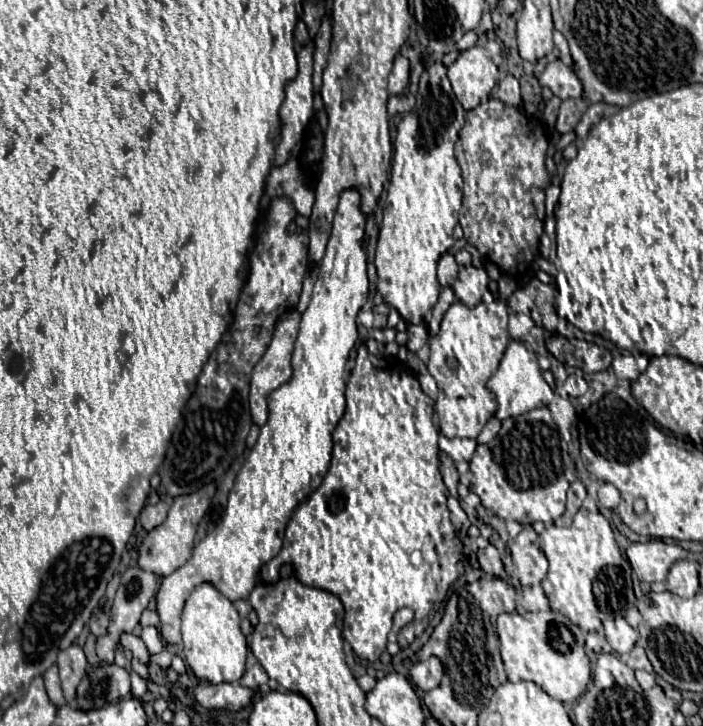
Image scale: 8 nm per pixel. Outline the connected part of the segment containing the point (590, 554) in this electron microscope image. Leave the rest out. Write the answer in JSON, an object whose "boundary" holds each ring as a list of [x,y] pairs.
{"boundary":[[[580,509],[570,527],[550,525],[540,533],[542,551],[550,563],[548,581],[553,592],[548,595],[550,609],[566,615],[582,631],[598,631],[606,615],[618,609],[630,609],[636,603],[630,579],[630,563],[622,557],[610,523],[600,513]]]}

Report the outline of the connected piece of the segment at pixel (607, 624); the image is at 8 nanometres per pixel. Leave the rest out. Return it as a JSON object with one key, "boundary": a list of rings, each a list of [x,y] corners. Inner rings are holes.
{"boundary":[[[614,617],[614,619],[604,621],[604,629],[606,629],[606,639],[608,639],[610,647],[618,655],[630,653],[638,641],[638,631],[634,627],[630,627],[624,617]]]}

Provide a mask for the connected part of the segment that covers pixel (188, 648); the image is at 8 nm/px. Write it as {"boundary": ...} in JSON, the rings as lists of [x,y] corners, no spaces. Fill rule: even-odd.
{"boundary":[[[202,583],[188,597],[182,611],[182,639],[184,661],[198,679],[216,685],[240,681],[244,675],[248,643],[240,631],[240,615],[214,585]]]}

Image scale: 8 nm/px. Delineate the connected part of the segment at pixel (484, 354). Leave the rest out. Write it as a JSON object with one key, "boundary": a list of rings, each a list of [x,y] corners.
{"boundary":[[[497,300],[496,307],[481,302],[474,308],[454,301],[444,313],[440,333],[430,337],[430,361],[428,371],[438,383],[436,413],[440,419],[440,431],[448,438],[476,439],[484,423],[496,413],[498,403],[494,393],[486,387],[492,373],[508,345],[507,300]]]}

